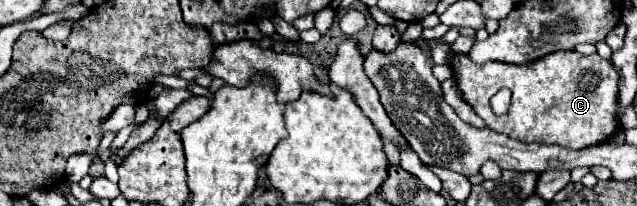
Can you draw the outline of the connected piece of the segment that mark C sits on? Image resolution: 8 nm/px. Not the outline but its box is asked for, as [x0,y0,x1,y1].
[449,50,619,150]

